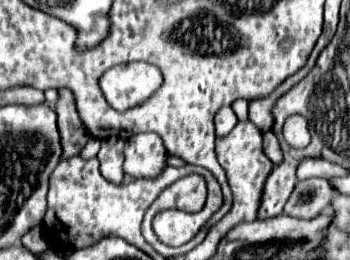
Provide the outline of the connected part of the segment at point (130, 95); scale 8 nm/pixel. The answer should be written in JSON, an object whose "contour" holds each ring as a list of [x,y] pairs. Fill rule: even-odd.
{"contour":[[[130,62],[104,72],[99,86],[112,108],[132,108],[150,98],[162,84],[158,68],[145,62]]]}

